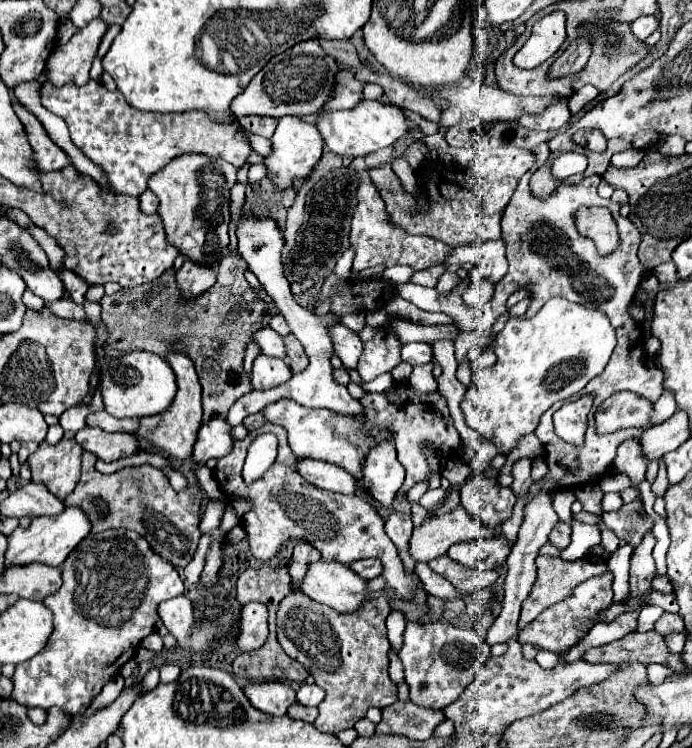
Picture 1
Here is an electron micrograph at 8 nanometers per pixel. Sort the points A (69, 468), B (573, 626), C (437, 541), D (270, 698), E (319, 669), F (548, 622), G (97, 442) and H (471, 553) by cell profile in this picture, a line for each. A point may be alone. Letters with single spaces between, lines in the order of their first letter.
A
B F
C
D
E
G
H

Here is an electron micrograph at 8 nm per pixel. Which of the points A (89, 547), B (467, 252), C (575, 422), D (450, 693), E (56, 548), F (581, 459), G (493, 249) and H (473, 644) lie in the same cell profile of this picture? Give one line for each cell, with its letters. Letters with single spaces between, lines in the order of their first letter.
A
B G
C
D H
E
F

